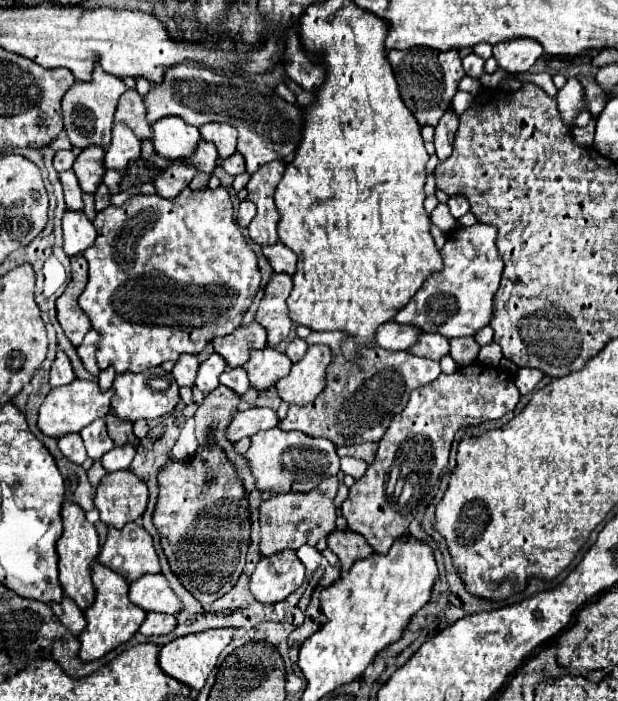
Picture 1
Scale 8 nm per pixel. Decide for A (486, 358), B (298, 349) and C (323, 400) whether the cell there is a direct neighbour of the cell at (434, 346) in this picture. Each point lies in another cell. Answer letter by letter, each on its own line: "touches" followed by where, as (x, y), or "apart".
A: apart
B: apart
C: touches (422, 357)

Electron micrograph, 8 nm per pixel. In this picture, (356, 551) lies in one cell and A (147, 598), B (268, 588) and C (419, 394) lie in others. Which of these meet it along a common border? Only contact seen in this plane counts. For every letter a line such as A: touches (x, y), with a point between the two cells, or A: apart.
A: apart
B: apart
C: touches (362, 536)

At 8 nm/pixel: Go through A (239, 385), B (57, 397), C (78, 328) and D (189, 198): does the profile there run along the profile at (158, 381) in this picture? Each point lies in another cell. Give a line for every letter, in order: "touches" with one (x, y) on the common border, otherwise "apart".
A: apart
B: touches (112, 398)
C: apart
D: touches (130, 371)

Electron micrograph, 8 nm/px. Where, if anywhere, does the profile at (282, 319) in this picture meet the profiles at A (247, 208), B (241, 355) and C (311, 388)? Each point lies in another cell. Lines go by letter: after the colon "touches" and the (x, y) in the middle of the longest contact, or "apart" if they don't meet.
A: apart
B: touches (263, 327)
C: apart

